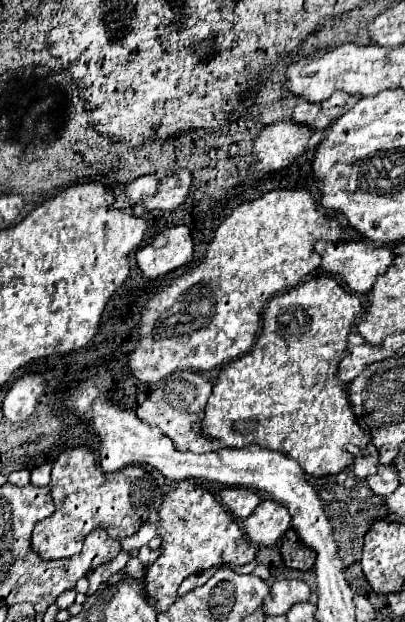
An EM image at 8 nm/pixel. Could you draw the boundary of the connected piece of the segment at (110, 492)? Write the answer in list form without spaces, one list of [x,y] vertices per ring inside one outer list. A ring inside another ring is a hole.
[[[88,447],[64,451],[56,459],[50,489],[56,513],[40,521],[32,535],[32,547],[44,559],[64,559],[80,553],[84,537],[98,527],[108,531],[114,539],[130,537],[162,503],[162,491],[148,471],[132,465],[116,473],[104,473]]]

